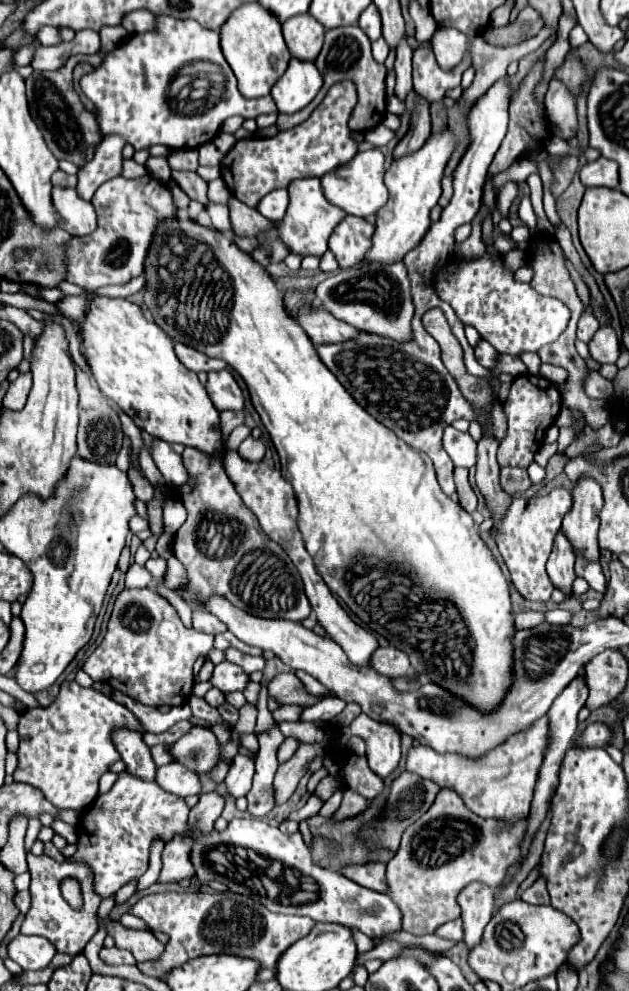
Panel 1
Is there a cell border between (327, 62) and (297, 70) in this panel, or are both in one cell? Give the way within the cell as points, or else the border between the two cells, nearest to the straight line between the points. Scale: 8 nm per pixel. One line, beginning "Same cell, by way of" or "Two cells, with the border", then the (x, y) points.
Two cells, with the border (279, 114), (296, 114), (298, 111), (304, 110), (304, 107), (307, 107), (316, 98), (316, 95), (323, 87), (324, 80), (314, 62)

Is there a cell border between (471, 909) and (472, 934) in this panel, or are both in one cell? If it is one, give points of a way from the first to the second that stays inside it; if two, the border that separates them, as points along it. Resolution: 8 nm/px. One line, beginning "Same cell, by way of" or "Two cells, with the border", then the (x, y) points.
Same cell, by way of (469, 922)

